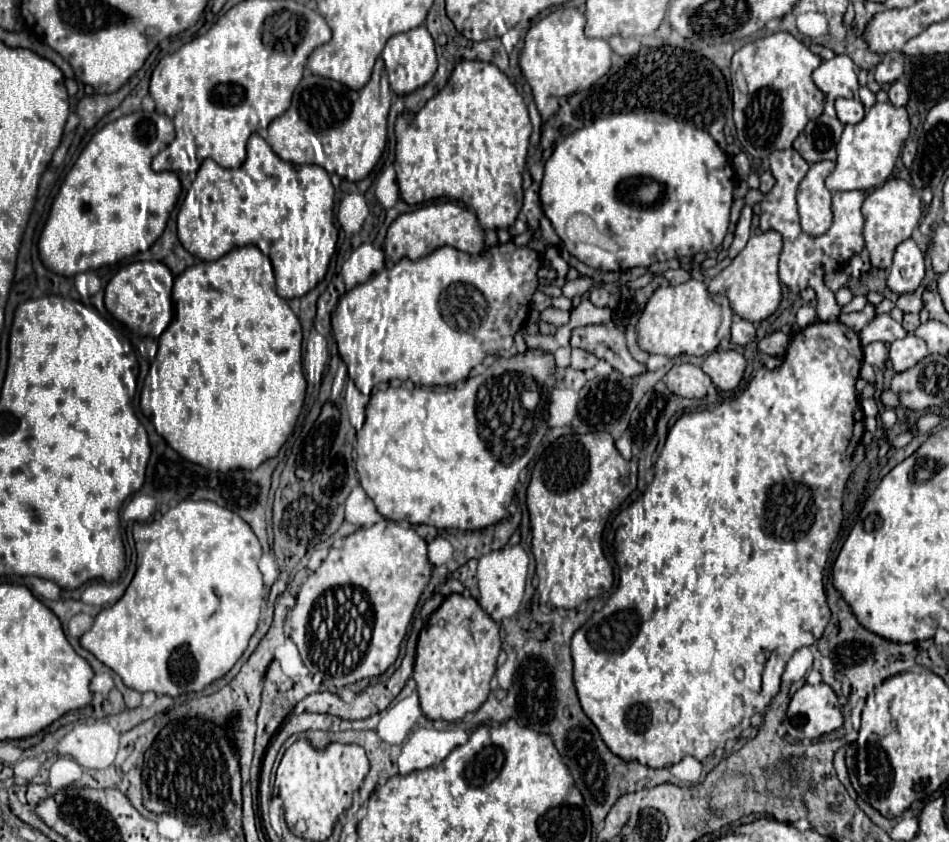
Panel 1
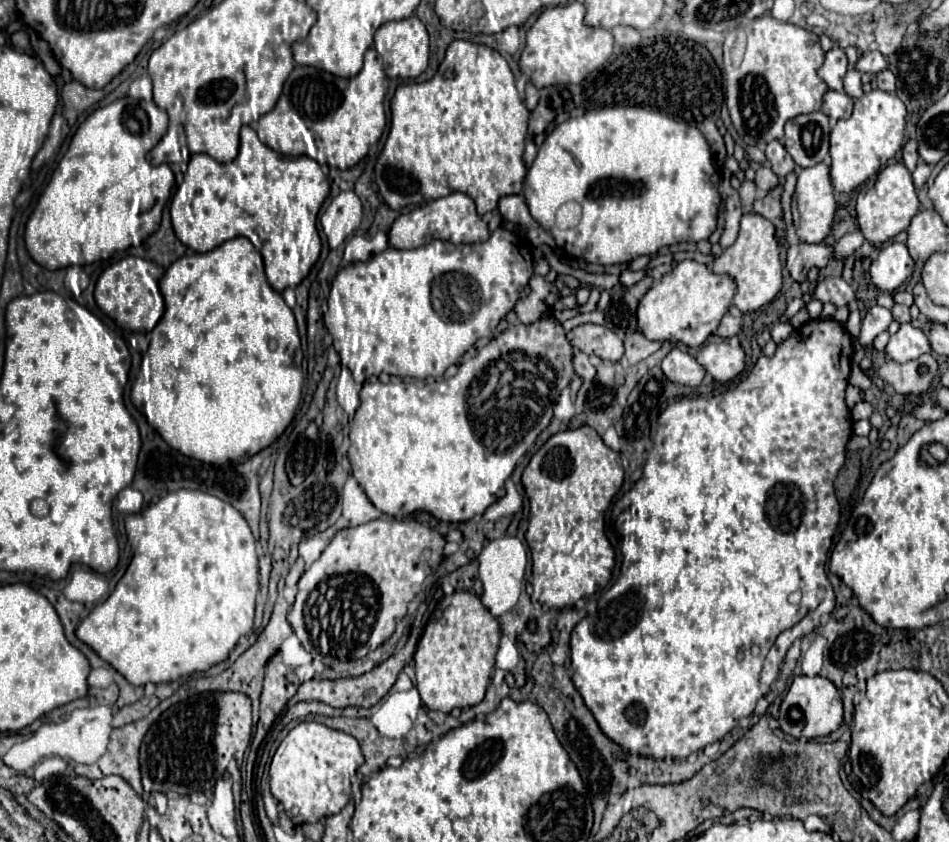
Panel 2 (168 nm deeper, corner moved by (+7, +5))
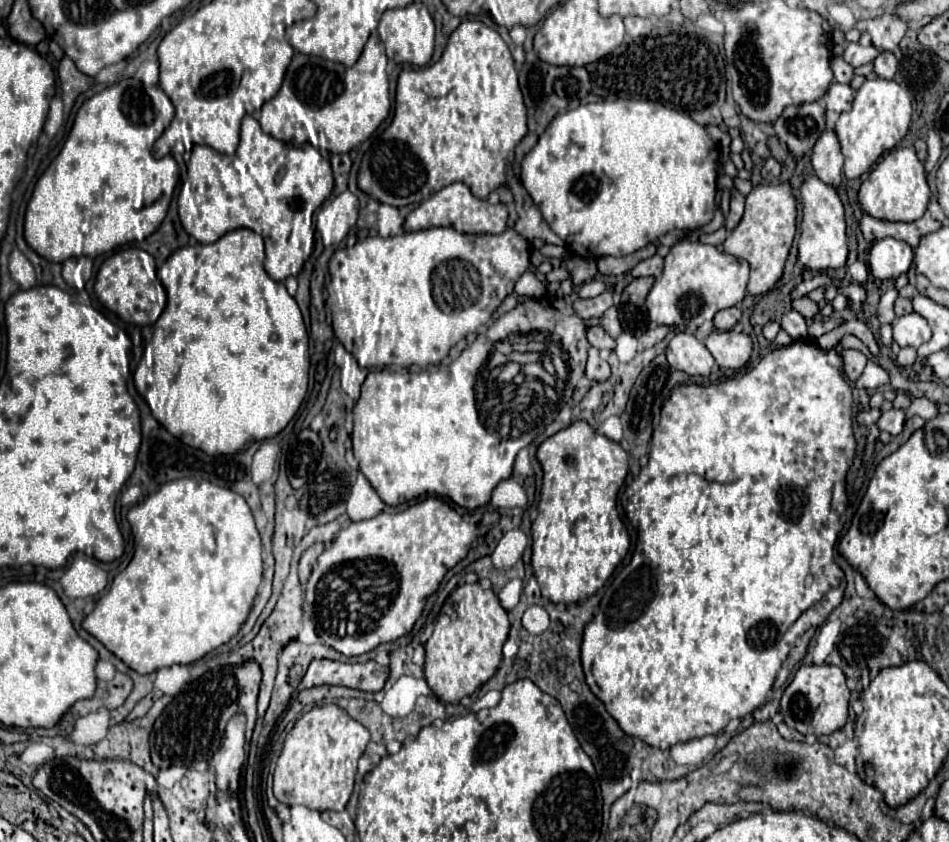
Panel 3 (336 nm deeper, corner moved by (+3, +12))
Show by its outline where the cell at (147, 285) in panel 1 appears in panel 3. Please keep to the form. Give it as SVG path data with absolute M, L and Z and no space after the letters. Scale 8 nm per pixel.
M125 247L115 251L110 260L102 264L96 276L94 290L100 302L130 324L154 324L166 308L166 292L157 278L154 258L137 247Z

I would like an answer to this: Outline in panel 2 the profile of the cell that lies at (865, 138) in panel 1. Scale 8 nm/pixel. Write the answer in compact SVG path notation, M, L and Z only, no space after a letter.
M872 89L854 101L854 113L846 121L838 121L830 131L830 177L838 193L852 193L868 177L876 175L902 147L906 127L906 105L896 93Z

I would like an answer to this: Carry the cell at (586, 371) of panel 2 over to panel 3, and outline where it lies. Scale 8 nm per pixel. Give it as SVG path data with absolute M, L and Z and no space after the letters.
M596 348L588 350L588 364L586 364L586 376L590 380L606 380L610 376L610 366L606 360L598 356Z

